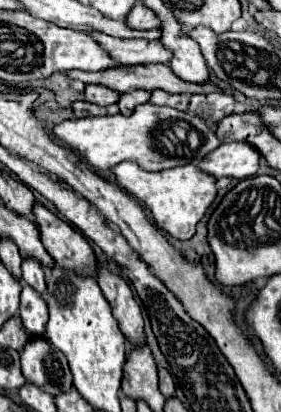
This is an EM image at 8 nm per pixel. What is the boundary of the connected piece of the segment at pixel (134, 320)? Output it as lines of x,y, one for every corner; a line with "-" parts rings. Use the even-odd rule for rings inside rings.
98,265
96,281
98,281
104,297
108,299
112,313
118,319
120,329
126,335
126,339
134,345
142,345
146,341
144,319
142,319
140,305
136,303
128,281
122,279
118,273
112,273
104,265

